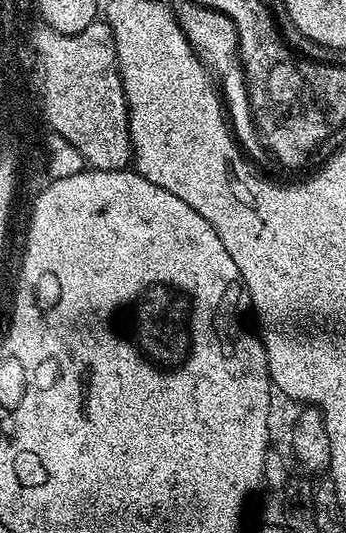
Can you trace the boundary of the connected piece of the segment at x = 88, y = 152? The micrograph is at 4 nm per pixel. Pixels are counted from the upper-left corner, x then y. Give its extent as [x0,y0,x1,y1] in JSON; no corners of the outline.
[36,21,132,170]

